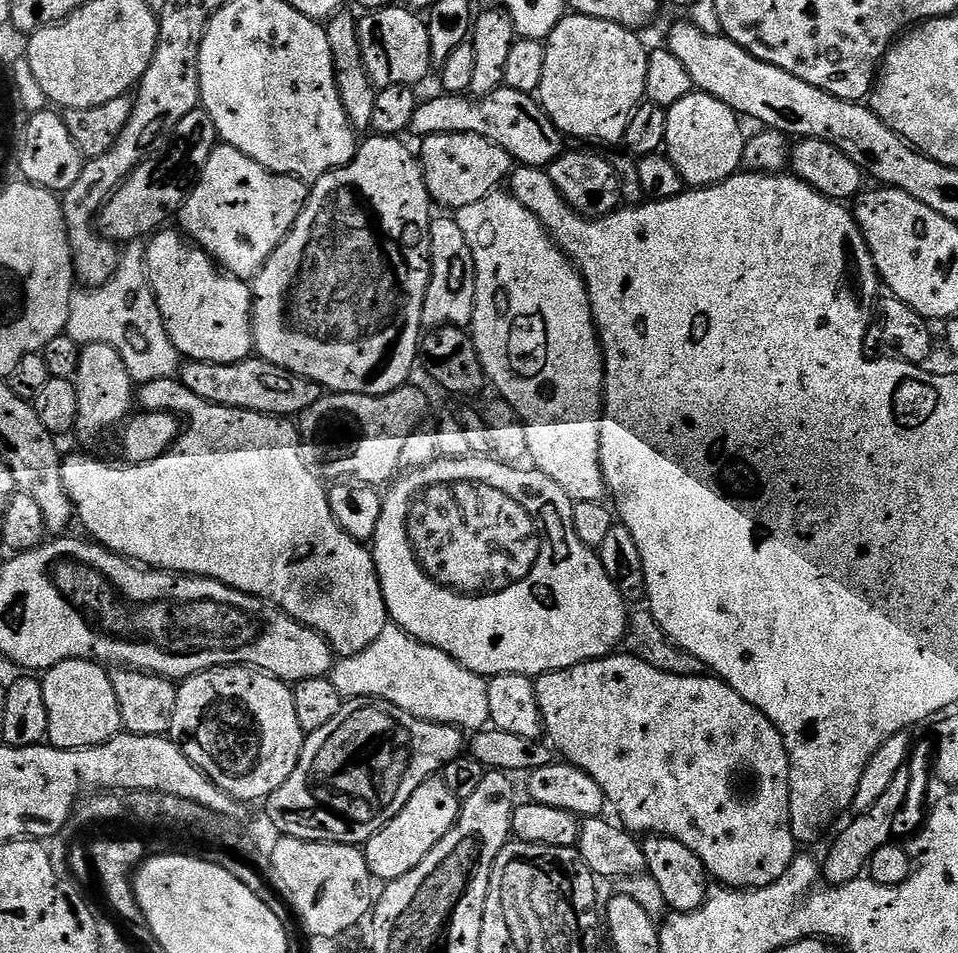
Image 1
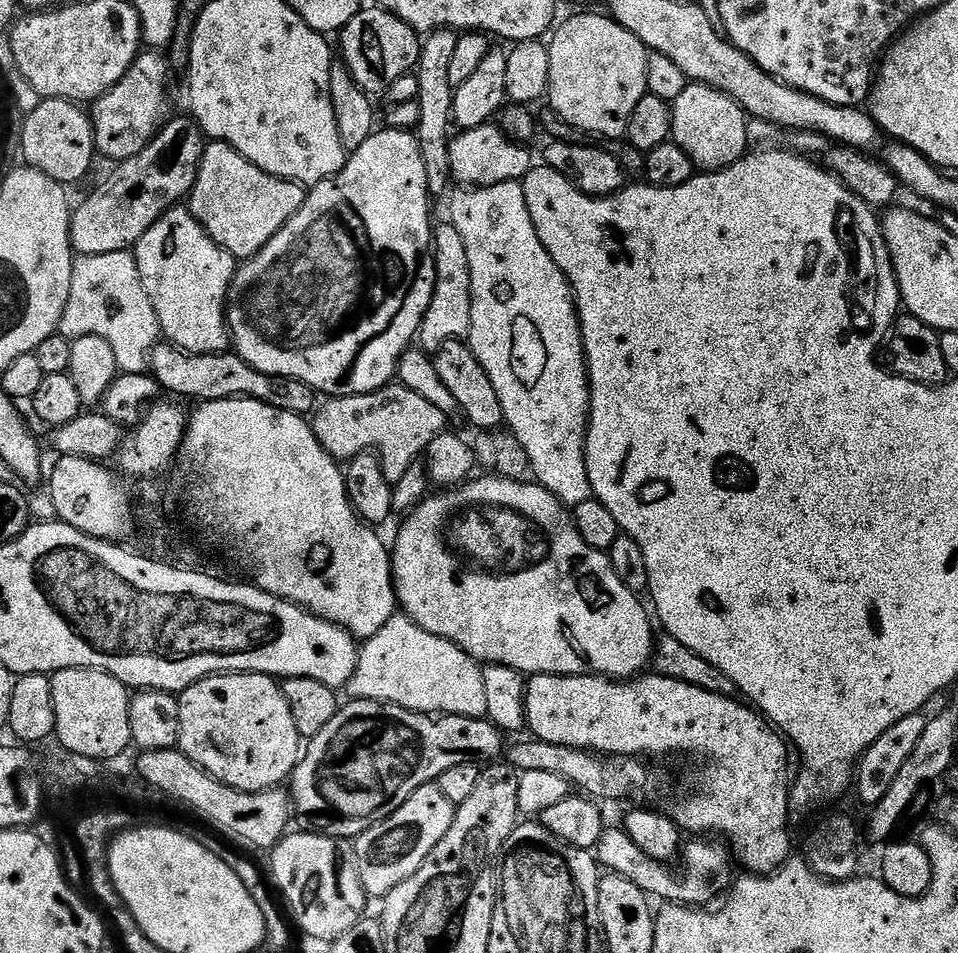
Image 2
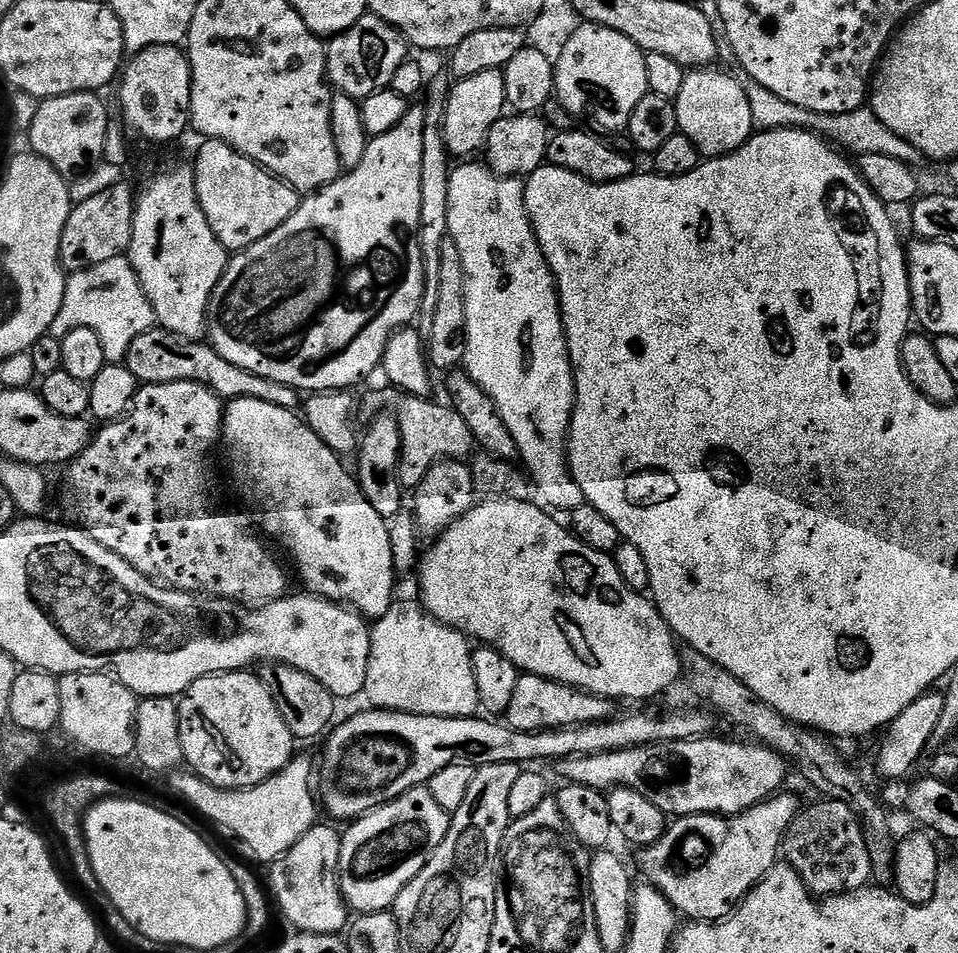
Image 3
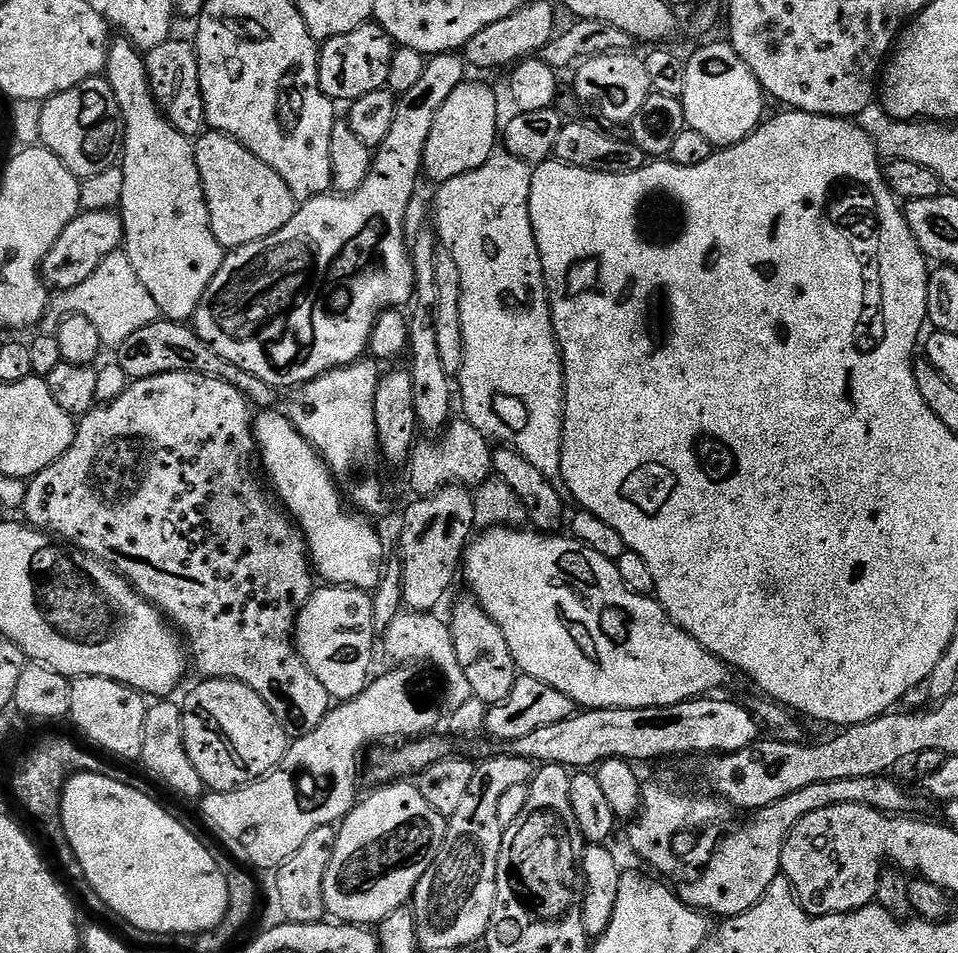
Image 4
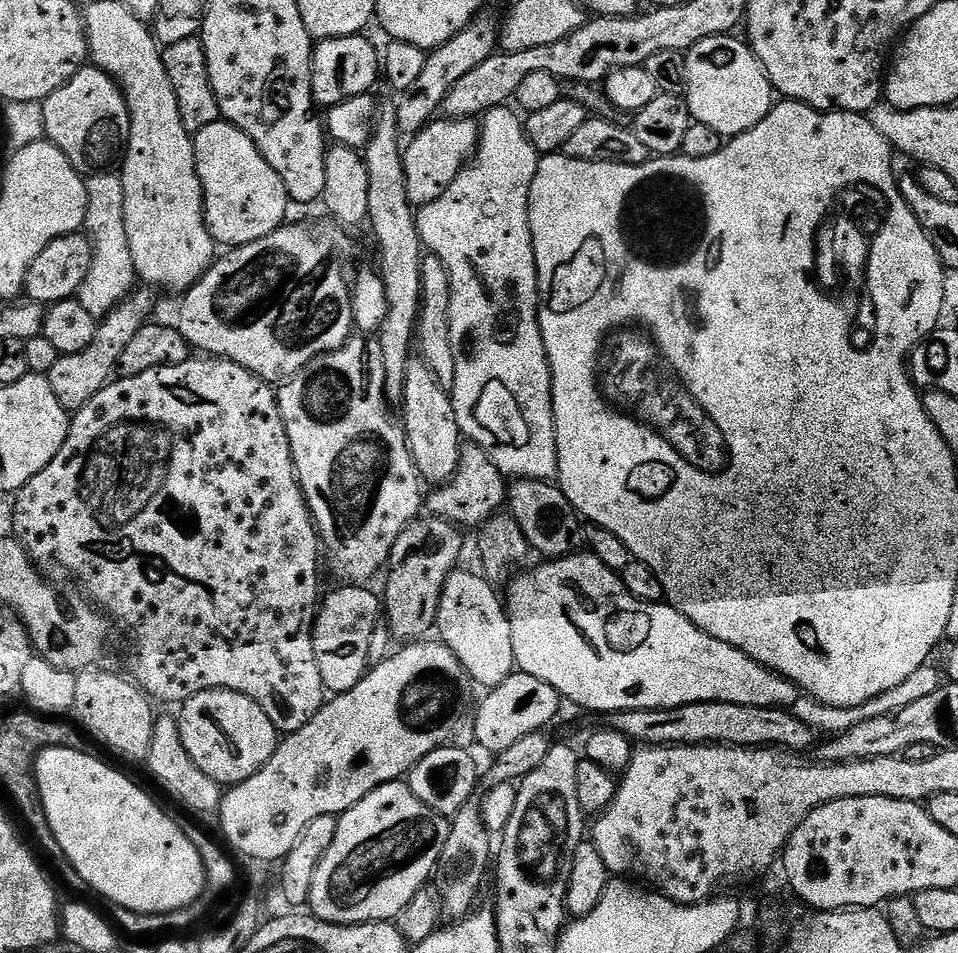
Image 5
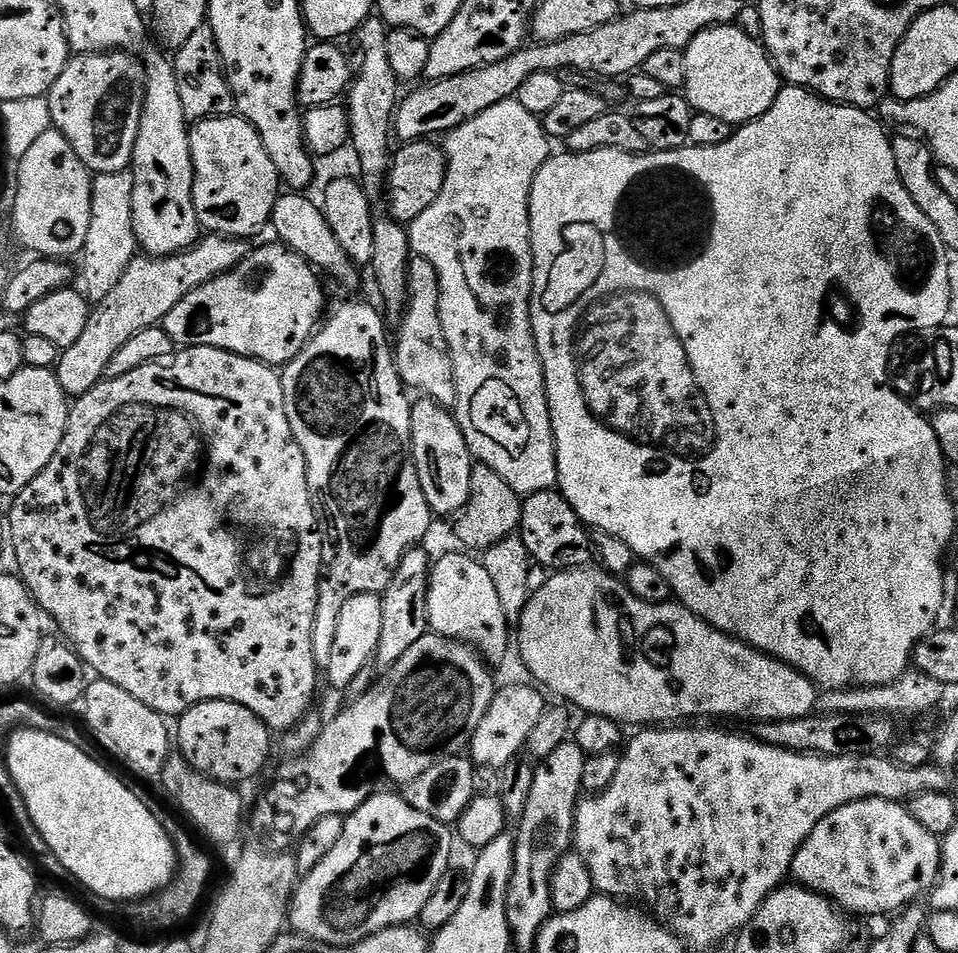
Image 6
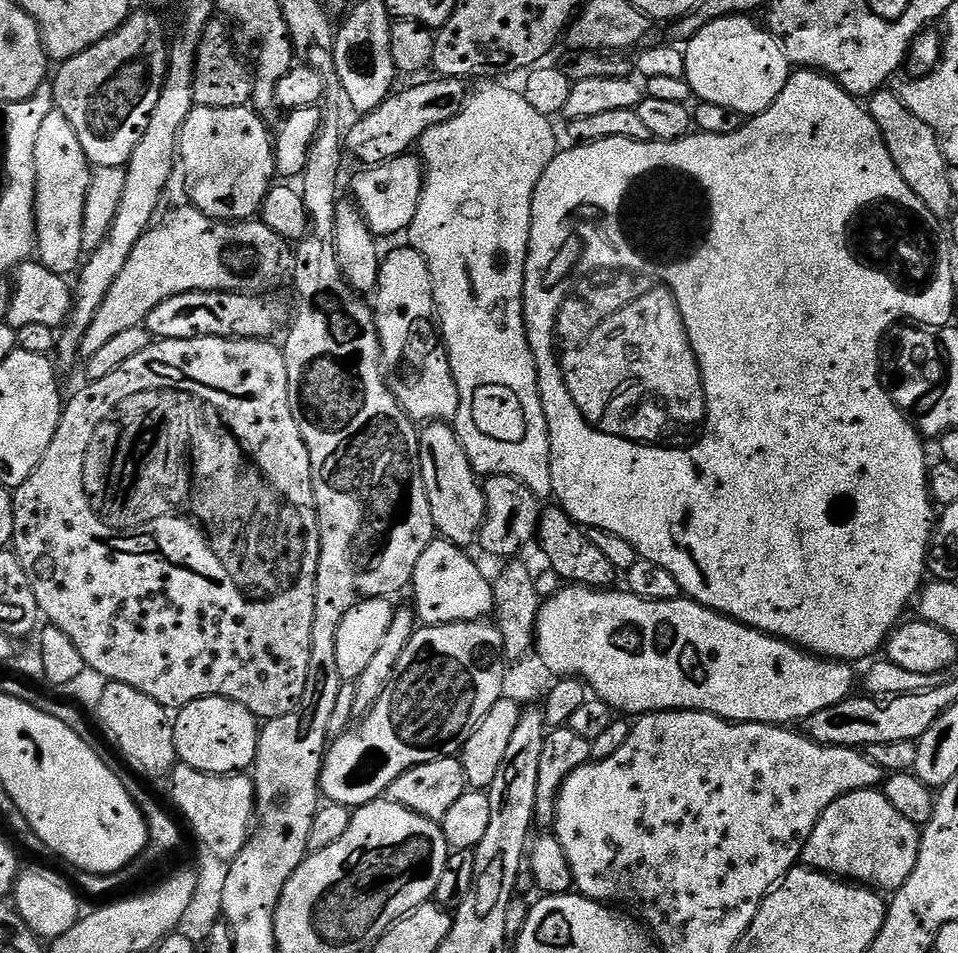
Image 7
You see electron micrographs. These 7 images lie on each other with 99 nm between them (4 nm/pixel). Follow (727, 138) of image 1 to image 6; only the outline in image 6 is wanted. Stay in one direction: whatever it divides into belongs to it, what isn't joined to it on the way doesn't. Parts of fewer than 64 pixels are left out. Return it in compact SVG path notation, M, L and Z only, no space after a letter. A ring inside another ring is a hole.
M732 24L708 28L683 49L686 82L683 95L696 112L714 114L733 126L758 120L776 100L782 81L767 48L755 35ZM756 39L756 40L755 40Z

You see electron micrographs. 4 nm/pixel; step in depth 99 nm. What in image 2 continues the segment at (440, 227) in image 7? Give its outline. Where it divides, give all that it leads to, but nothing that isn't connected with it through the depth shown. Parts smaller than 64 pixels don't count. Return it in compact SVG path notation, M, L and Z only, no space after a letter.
M511 180L485 188L469 187L460 190L460 193L452 200L452 216L450 222L462 234L462 242L466 242L466 255L470 258L470 286L472 287L472 325L466 337L466 343L478 358L482 370L490 378L494 386L494 394L498 394L498 402L502 402L502 414L507 431L518 438L518 442L526 450L528 461L532 467L531 475L535 483L540 484L550 494L557 496L562 503L575 506L593 499L590 478L586 470L586 458L584 457L584 440L588 436L588 409L590 408L590 390L588 389L588 363L584 357L584 343L582 342L582 330L580 319L576 313L576 298L572 294L572 287L566 278L566 274L550 258L546 246L542 246L542 238L538 238L538 230L534 230L534 222L530 222L530 210L526 210L526 194L521 181Z

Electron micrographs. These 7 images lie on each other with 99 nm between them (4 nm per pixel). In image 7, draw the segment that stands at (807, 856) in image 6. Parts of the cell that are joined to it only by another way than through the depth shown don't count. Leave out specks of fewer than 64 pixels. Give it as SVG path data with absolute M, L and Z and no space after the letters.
M863 788L846 794L818 818L818 826L810 834L802 853L807 867L826 872L848 882L871 886L881 893L892 894L914 874L918 862L921 829L910 818L902 818L890 806L883 791Z

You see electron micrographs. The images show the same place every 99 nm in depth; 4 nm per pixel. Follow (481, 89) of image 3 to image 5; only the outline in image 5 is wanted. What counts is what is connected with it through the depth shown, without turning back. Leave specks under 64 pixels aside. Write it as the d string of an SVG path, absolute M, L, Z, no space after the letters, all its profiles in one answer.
M436 118L409 140L412 141L409 144L407 141L406 147L403 149L406 194L408 195L408 201L413 206L423 206L442 198L442 194L446 194L450 182L454 182L454 178L458 178L461 170L476 155L476 148L480 145L480 124L472 118Z

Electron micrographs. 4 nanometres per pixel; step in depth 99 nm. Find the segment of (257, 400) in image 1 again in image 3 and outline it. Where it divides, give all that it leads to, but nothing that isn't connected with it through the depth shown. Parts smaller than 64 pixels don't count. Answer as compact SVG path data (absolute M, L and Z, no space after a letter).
M159 326L153 327L150 332L138 334L138 338L130 342L130 350L126 354L124 364L141 385L198 382L212 389L225 402L238 398L258 398L262 402L270 402L270 406L282 406L291 412L296 412L302 404L302 396L297 389L282 382L270 382L270 378L250 374L250 370L242 370L226 362L222 354L212 349L211 343L187 340L175 336L172 332L166 332Z

